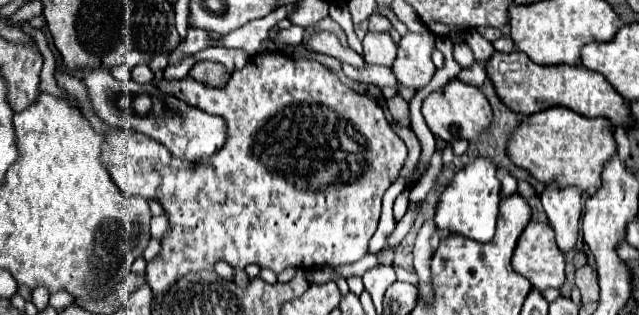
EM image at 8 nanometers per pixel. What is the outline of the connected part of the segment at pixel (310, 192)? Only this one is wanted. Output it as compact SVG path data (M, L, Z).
M265 54L265 56L251 56L247 66L241 70L235 70L229 78L229 82L223 88L209 88L193 78L183 78L183 80L175 80L175 82L165 82L161 80L159 90L177 96L193 106L199 106L201 110L207 110L211 114L219 114L223 118L227 118L229 124L229 132L227 132L227 142L225 146L209 160L203 162L187 162L187 160L179 160L173 158L173 154L159 142L155 142L153 138L133 132L133 130L123 130L123 132L111 132L105 134L105 150L103 150L103 162L107 164L115 184L121 188L123 194L137 194L143 196L147 200L155 200L159 202L167 214L169 214L169 222L171 222L171 230L167 232L167 236L161 240L161 252L157 258L153 258L147 264L147 282L155 294L155 298L165 296L169 292L169 288L183 276L187 276L189 272L199 272L199 270L213 270L215 264L219 260L225 260L227 264L231 264L235 270L243 270L247 264L257 264L261 268L269 268L275 274L281 274L287 266L303 266L303 268L311 268L311 266L323 266L323 264L331 264L331 266L343 266L343 264L353 264L357 260L361 260L367 250L369 250L369 240L377 230L379 224L379 216L381 216L381 198L385 194L385 190L391 186L391 182L397 178L405 158L407 158L407 146L405 142L395 134L393 126L389 124L389 120L385 118L383 108L369 100L363 94L357 94L355 90L347 88L337 74L333 74L329 68L325 68L323 64L315 62L315 60L295 60L291 56L285 54Z

